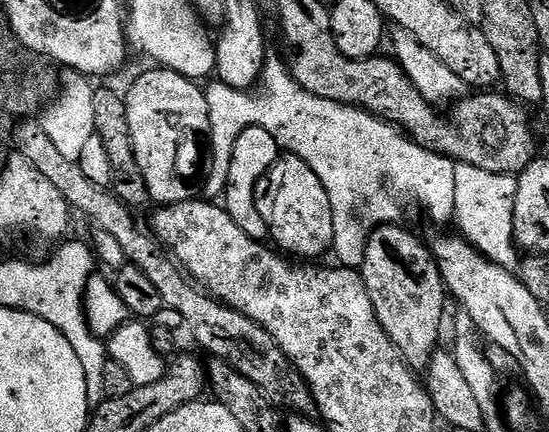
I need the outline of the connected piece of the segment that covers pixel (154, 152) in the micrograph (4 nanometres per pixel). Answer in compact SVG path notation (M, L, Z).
M152 69L156 71L144 71L128 87L128 95L123 96L126 105L126 121L130 121L130 141L134 141L134 157L138 157L138 169L142 177L146 177L146 189L150 193L152 203L156 205L167 205L170 203L185 203L191 199L197 198L201 194L204 182L207 180L209 163L212 161L212 143L210 112L207 108L207 97L205 88L197 80L187 79L182 73L169 71L167 69Z

